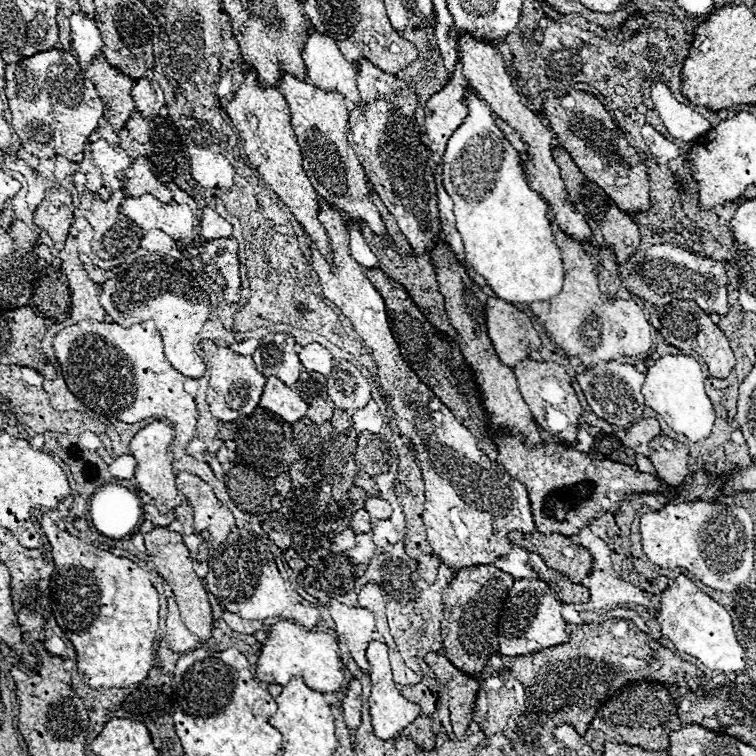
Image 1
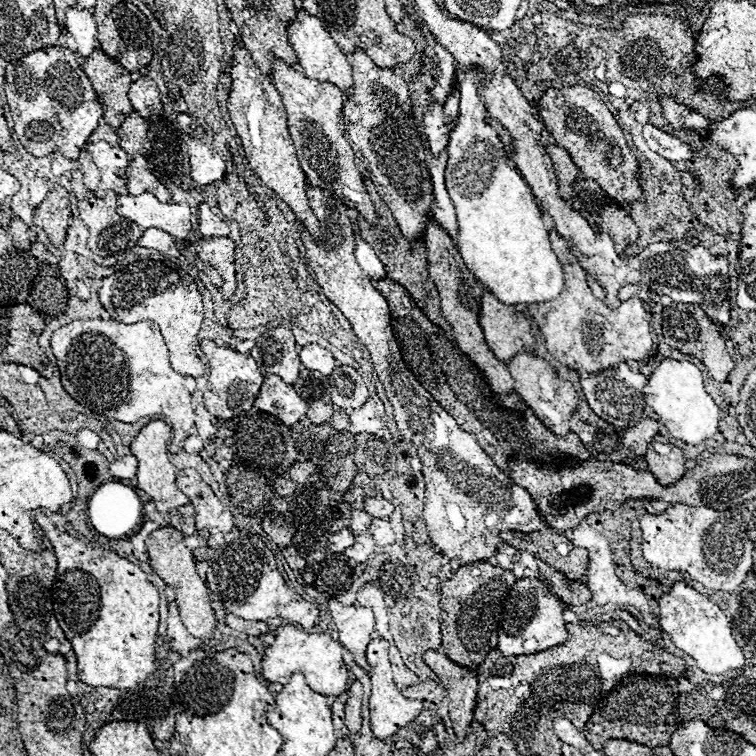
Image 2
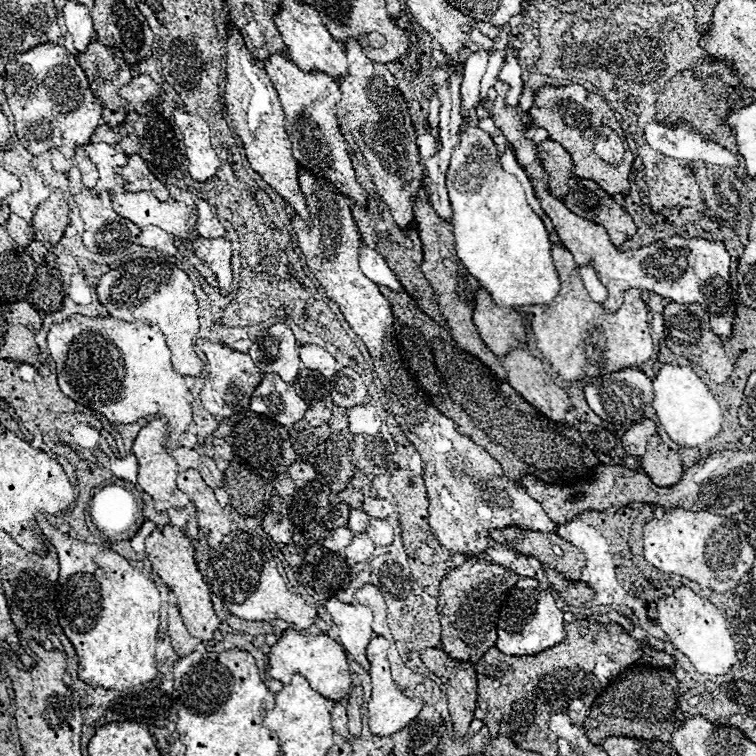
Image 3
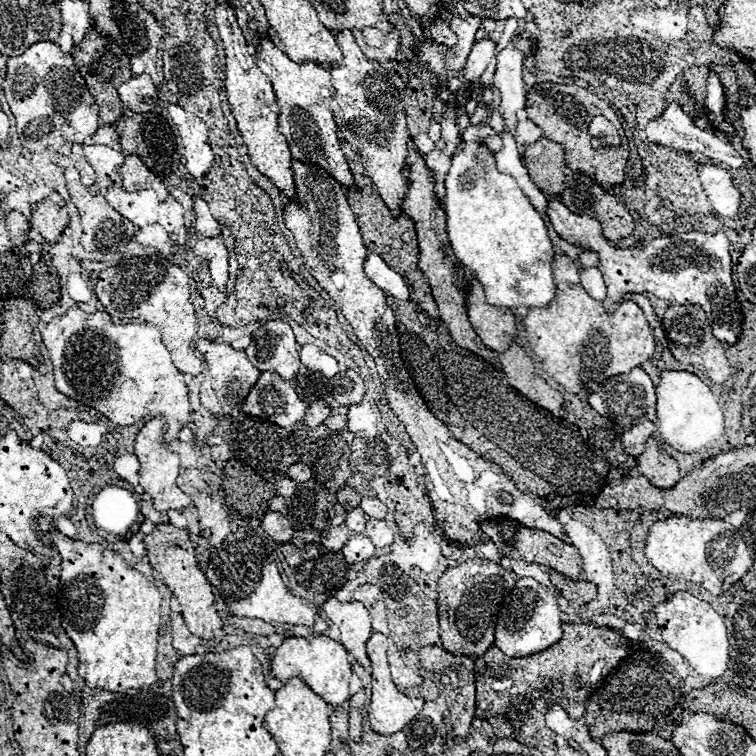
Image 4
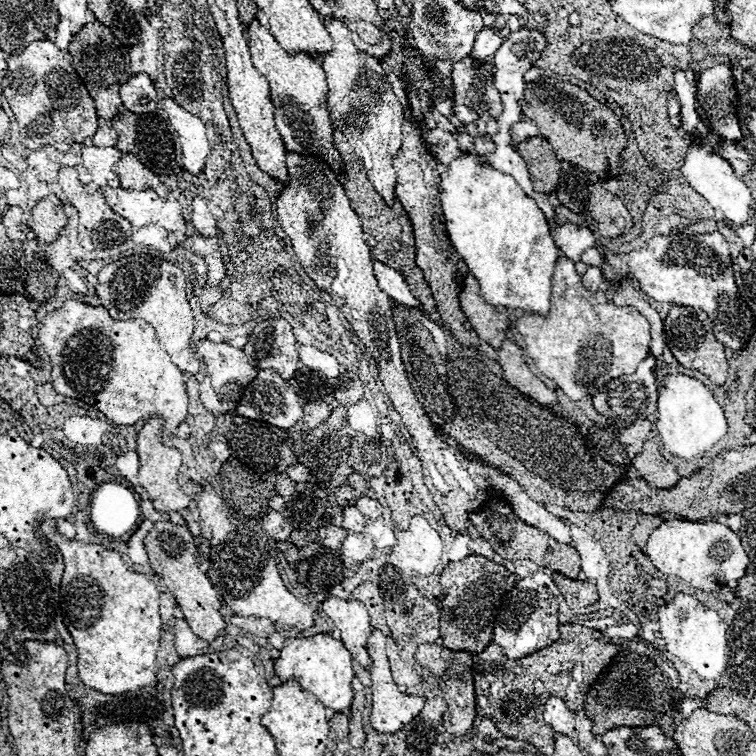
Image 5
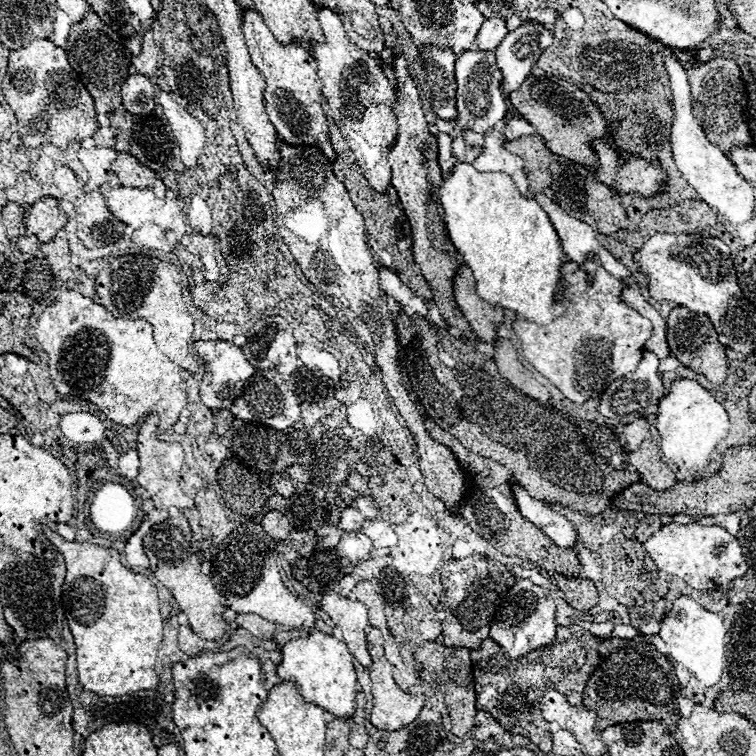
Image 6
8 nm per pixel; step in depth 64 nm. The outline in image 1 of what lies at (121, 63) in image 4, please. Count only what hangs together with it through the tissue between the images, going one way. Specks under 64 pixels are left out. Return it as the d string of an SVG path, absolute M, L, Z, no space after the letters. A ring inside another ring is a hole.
M104 56L94 58L92 66L86 72L86 78L96 86L102 102L104 102L104 118L112 124L114 130L122 130L136 110L132 100L134 80L118 72L114 66L106 62Z

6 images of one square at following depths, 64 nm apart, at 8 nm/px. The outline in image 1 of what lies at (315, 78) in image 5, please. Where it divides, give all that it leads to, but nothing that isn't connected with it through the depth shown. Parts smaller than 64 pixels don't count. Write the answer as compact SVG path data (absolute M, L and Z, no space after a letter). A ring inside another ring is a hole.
M284 74L280 80L282 96L286 98L292 112L292 128L298 136L302 150L302 166L308 172L308 178L314 190L338 210L344 210L352 218L358 218L370 226L374 234L386 236L386 224L380 218L376 206L370 202L370 186L364 176L364 168L358 162L358 156L348 142L348 108L340 94L326 94L320 88L300 82L298 78Z

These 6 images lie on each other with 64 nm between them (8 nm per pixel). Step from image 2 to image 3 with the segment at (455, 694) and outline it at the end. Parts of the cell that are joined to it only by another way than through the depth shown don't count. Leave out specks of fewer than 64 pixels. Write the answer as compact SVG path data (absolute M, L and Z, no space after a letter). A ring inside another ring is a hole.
M428 648L420 652L422 662L434 672L446 688L446 696L450 696L450 716L454 724L454 734L464 738L468 734L468 726L474 720L476 710L476 670L470 662L452 660L444 650Z

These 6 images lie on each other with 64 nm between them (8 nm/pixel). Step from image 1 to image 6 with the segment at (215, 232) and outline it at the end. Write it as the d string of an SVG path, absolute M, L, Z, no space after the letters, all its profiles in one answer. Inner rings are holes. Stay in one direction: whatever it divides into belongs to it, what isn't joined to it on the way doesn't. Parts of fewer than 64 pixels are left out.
M198 194L190 196L190 212L188 212L190 226L200 230L200 234L212 234L212 214L206 206L206 200Z

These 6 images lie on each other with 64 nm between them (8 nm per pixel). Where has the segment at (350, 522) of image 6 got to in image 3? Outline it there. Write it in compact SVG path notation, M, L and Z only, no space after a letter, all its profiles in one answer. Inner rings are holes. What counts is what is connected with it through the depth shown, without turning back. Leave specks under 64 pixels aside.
M362 508L352 510L350 518L348 518L348 528L352 530L352 534L362 534L368 528L368 520L370 520L370 516Z

